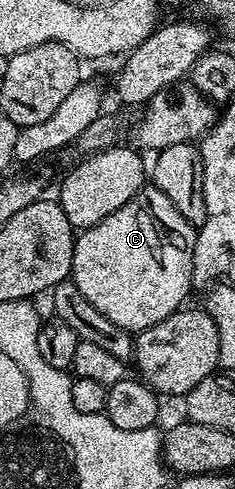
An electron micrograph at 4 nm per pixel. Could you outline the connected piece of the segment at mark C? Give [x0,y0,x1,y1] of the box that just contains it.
[71,188,197,334]

